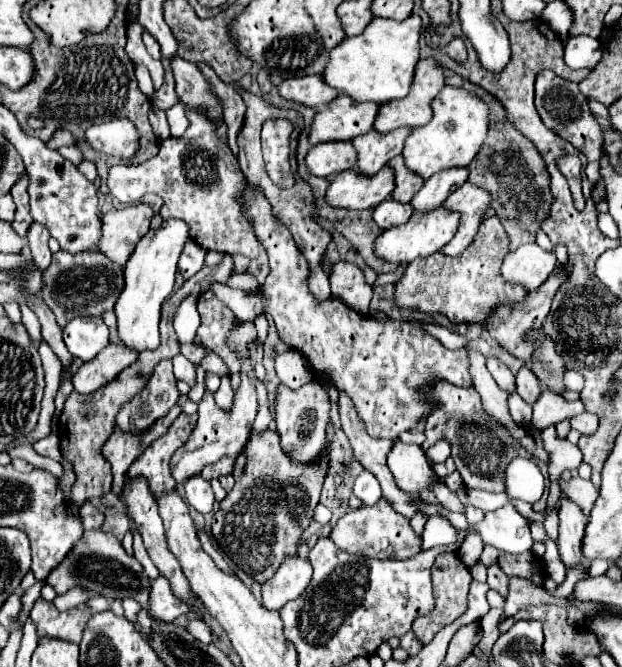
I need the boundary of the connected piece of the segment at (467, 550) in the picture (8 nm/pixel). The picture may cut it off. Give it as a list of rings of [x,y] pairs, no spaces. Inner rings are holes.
[[[470,532],[464,538],[456,556],[458,556],[458,560],[462,560],[462,564],[466,564],[466,568],[472,568],[474,562],[478,562],[478,558],[482,554],[482,546],[484,546],[484,542],[476,536],[476,532]]]

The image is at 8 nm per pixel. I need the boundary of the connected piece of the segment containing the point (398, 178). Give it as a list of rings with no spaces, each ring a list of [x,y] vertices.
[[[396,156],[394,160],[390,160],[388,164],[392,170],[394,170],[394,182],[396,182],[396,188],[392,192],[392,198],[406,204],[412,200],[412,196],[422,188],[424,180],[416,174],[412,174],[404,162],[402,162],[402,156]]]

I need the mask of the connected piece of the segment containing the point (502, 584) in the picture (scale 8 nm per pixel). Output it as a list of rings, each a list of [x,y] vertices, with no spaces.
[[[496,564],[494,566],[488,566],[488,586],[490,588],[498,590],[506,598],[508,596],[508,584],[510,584],[508,576]]]

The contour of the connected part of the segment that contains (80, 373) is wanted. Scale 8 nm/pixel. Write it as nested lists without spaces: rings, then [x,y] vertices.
[[[108,344],[98,356],[86,364],[82,364],[72,374],[74,390],[80,394],[92,394],[98,388],[116,380],[116,376],[130,364],[136,362],[136,352],[124,348],[122,344]]]

